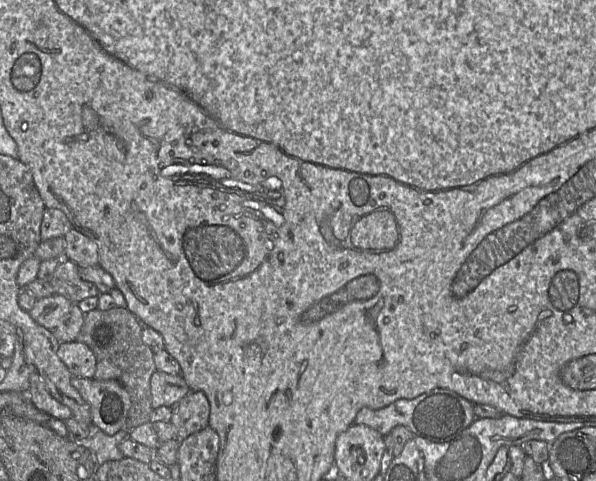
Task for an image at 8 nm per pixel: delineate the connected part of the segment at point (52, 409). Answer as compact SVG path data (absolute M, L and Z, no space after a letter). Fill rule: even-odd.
M37 371L30 375L29 384L27 396L38 410L64 422L73 417L72 411L51 395Z

